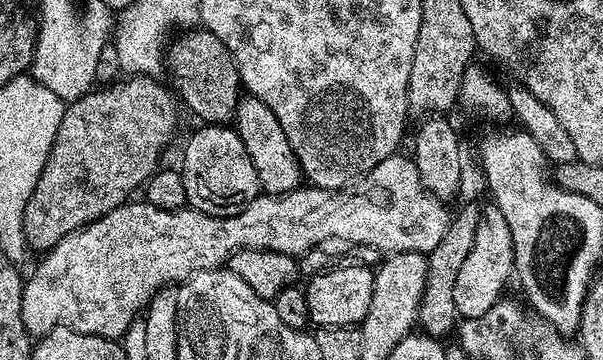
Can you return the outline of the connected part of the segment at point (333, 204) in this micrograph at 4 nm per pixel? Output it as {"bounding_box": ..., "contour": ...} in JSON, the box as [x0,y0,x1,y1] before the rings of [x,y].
{"bounding_box":[22,152,452,339],"contour":[[[402,152],[380,160],[380,164],[362,175],[352,188],[322,190],[306,184],[287,194],[262,194],[238,214],[227,218],[208,216],[189,208],[165,210],[145,200],[134,201],[127,200],[123,206],[108,212],[108,216],[100,216],[100,220],[64,236],[60,244],[45,251],[43,258],[46,259],[28,274],[22,288],[22,319],[31,336],[41,336],[63,326],[101,338],[121,339],[158,290],[181,284],[196,272],[225,267],[237,250],[271,250],[301,256],[321,247],[321,242],[330,241],[375,246],[387,255],[404,252],[427,255],[440,244],[444,232],[448,232],[452,217],[451,211],[446,211],[447,203],[424,188],[413,157],[406,155],[405,158]]]}

